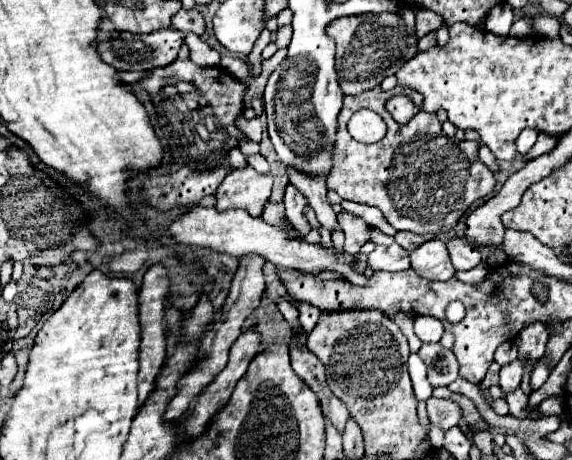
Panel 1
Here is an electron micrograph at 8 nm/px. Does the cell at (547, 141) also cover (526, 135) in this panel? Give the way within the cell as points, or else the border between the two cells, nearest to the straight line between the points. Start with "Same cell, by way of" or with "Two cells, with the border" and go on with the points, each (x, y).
Two cells, with the border (523, 158), (525, 157), (525, 154), (527, 154), (527, 152), (530, 152), (532, 150), (532, 147), (535, 145), (535, 142), (537, 141), (538, 133)

